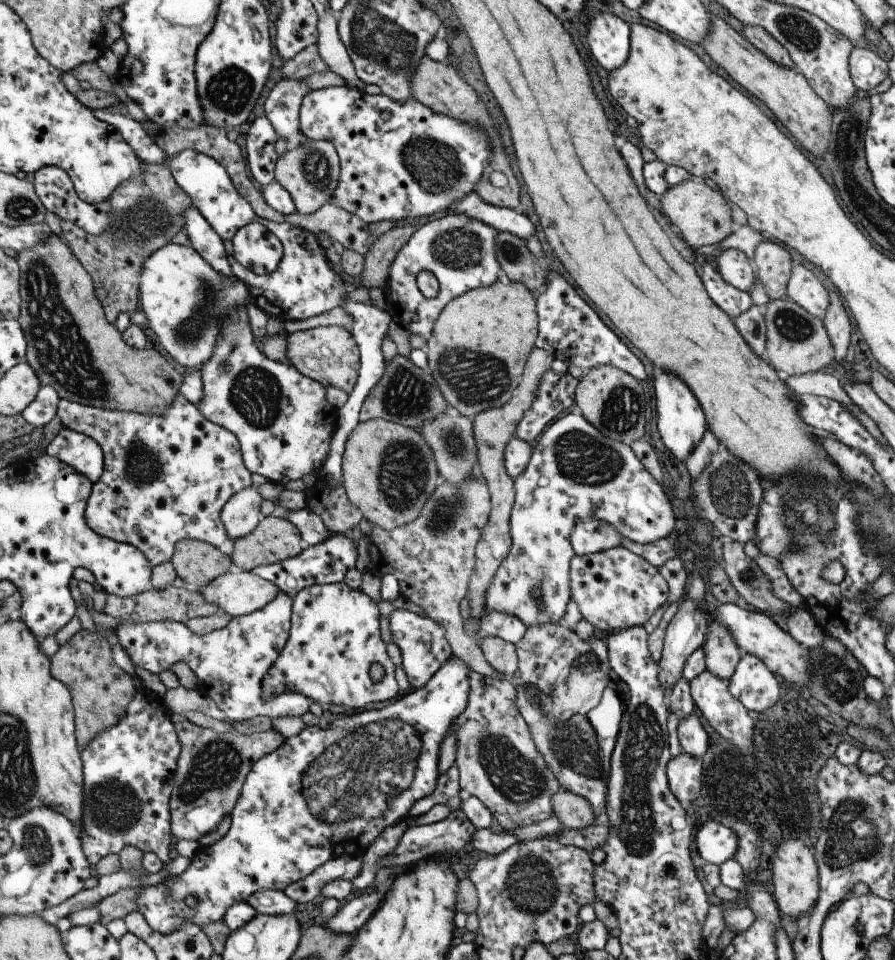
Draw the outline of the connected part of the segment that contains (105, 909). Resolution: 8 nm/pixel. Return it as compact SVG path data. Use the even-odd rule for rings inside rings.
M128 888L128 890L118 890L115 894L106 896L98 905L100 912L100 923L102 925L112 922L112 920L124 919L130 912L138 911L136 906L136 896L140 894L140 888Z

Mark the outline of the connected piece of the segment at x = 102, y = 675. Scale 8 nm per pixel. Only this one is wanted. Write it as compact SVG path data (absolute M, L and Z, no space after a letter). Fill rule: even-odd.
M81 629L50 658L51 676L62 682L70 692L75 714L78 748L86 748L100 732L114 727L126 714L138 688L133 677L115 664L106 638L96 631Z

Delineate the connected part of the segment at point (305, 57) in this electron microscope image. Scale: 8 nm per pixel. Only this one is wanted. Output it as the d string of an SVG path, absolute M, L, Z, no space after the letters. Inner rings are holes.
M311 45L298 52L294 58L286 61L286 64L282 66L282 76L299 80L300 78L306 79L312 74L322 74L326 70L329 70L328 66L322 60L318 48L315 45Z

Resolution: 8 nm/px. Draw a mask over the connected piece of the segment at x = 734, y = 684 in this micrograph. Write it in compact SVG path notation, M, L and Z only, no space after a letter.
M741 653L732 678L730 693L740 700L747 711L762 712L780 702L780 684L762 660L752 654Z

